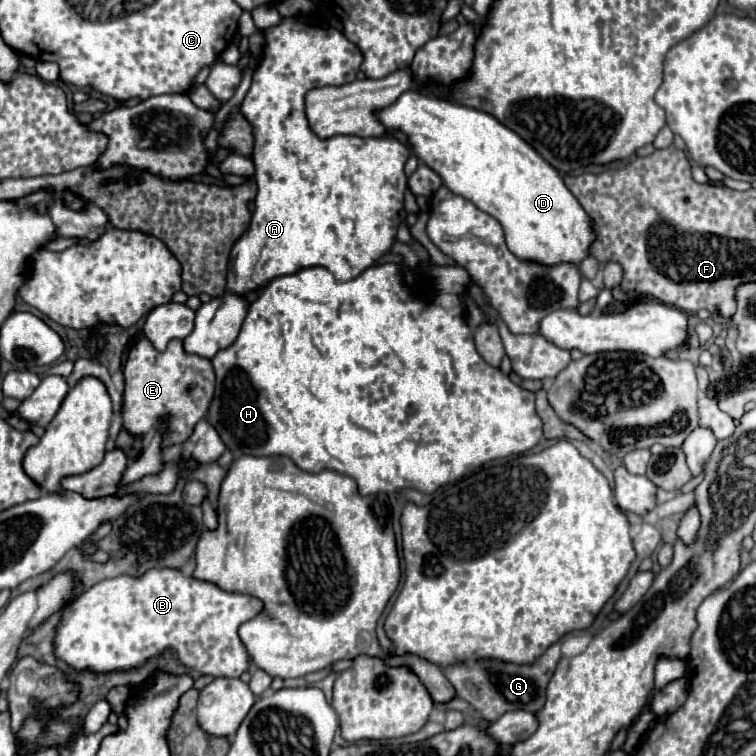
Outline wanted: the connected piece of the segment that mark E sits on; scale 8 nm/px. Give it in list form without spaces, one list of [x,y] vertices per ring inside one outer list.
[[[140,339],[128,353],[124,365],[124,427],[132,435],[146,435],[152,427],[164,429],[158,419],[172,415],[170,433],[164,439],[164,447],[170,443],[182,443],[190,437],[194,425],[206,415],[214,397],[214,369],[210,361],[202,361],[196,355],[188,355],[180,339],[172,339],[166,351],[158,353],[148,339]]]

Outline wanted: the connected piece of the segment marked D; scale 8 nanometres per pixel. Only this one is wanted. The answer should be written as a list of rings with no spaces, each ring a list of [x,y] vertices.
[[[410,89],[390,107],[378,111],[378,117],[386,129],[400,129],[408,135],[414,155],[434,169],[452,193],[470,199],[478,209],[502,223],[506,245],[514,251],[514,255],[518,255],[518,259],[534,259],[536,263],[550,263],[550,267],[554,267],[554,263],[580,265],[590,255],[590,243],[594,243],[594,223],[590,223],[590,217],[582,211],[582,205],[574,199],[562,175],[522,137],[498,123],[492,115]]]

